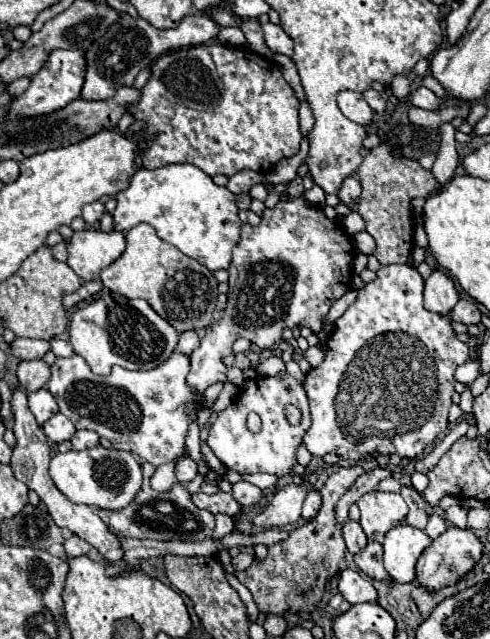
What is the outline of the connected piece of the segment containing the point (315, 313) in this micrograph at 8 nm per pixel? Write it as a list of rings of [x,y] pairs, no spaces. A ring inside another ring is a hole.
[[[303,197],[291,201],[279,201],[275,209],[265,209],[261,215],[261,223],[257,227],[243,225],[241,239],[233,249],[233,259],[229,267],[229,293],[227,293],[227,309],[219,323],[207,327],[201,345],[191,353],[191,371],[187,375],[187,385],[195,393],[195,403],[199,403],[199,395],[213,383],[225,383],[227,373],[223,365],[223,357],[231,355],[231,347],[235,339],[245,337],[253,341],[259,349],[273,349],[281,341],[281,331],[285,327],[309,327],[313,333],[321,331],[321,321],[327,315],[329,307],[343,297],[343,293],[351,287],[351,263],[355,259],[351,237],[337,227],[335,221],[329,221],[321,209],[311,207]]]

